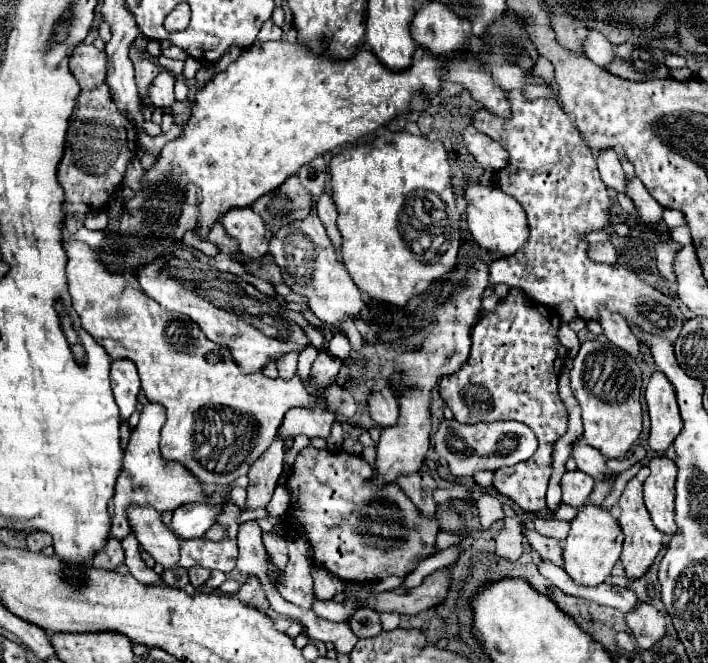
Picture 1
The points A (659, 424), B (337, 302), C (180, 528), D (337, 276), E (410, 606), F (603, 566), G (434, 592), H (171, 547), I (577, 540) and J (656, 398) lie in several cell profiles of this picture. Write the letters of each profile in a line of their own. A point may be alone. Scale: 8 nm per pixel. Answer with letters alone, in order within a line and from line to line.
A J
B D
C
E G
F I
H

